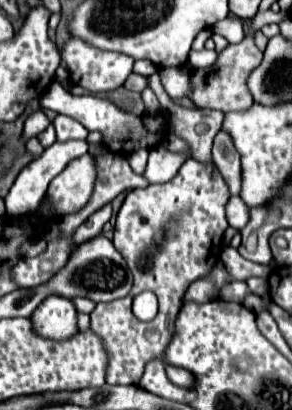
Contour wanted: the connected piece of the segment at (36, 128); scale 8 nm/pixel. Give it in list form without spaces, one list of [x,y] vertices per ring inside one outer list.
[[[35,112],[35,114],[31,114],[31,116],[27,118],[27,122],[25,122],[25,130],[23,130],[21,140],[27,142],[29,138],[41,134],[49,124],[51,124],[51,122],[49,122],[49,118],[47,118],[43,112]]]

